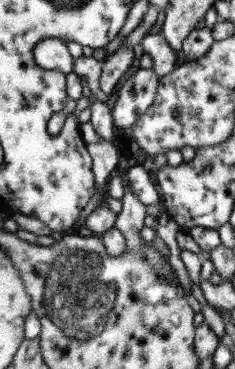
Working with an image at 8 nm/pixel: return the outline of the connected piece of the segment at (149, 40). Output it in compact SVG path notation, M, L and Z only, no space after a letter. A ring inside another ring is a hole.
M151 30L144 33L139 44L145 54L148 53L152 56L155 63L153 70L160 78L172 73L181 62L175 49L168 43L165 35L160 30Z

